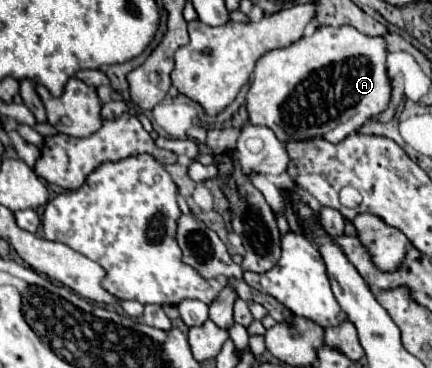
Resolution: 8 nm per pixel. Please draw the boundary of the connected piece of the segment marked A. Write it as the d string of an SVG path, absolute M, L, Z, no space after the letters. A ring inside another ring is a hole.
M319 26L311 36L267 52L259 58L251 88L247 94L247 112L251 124L269 126L281 142L323 136L339 142L357 132L367 120L381 114L391 102L391 78L387 74L387 40L383 36L367 36L353 26Z

